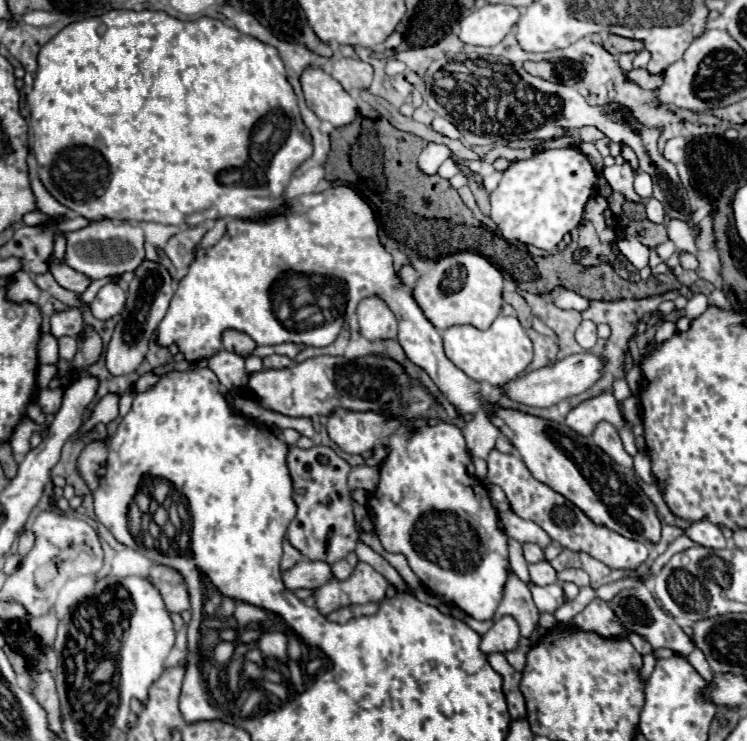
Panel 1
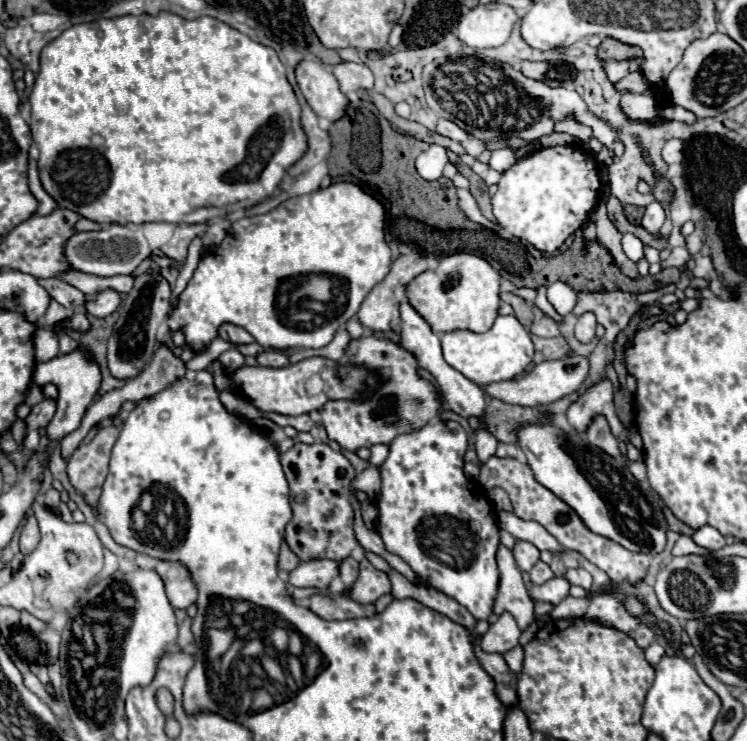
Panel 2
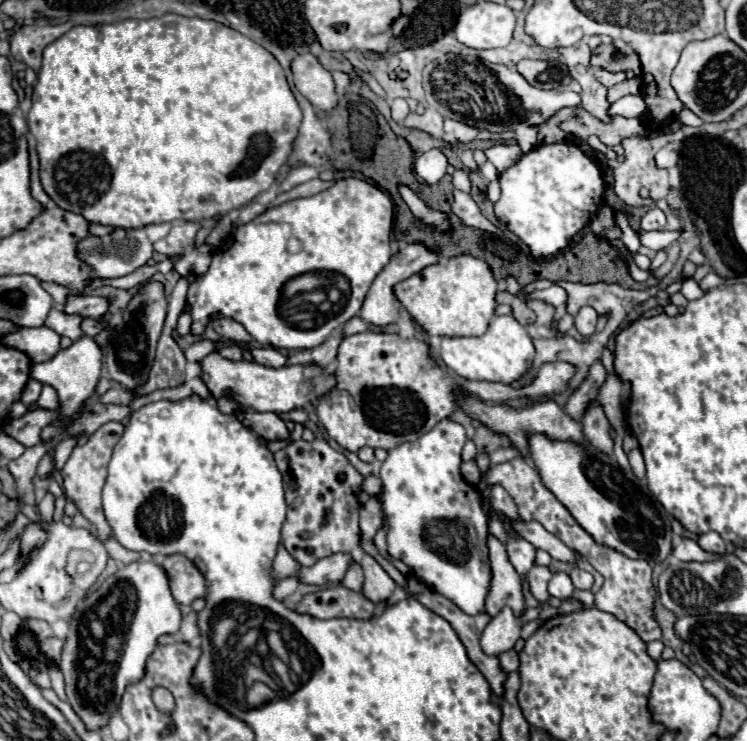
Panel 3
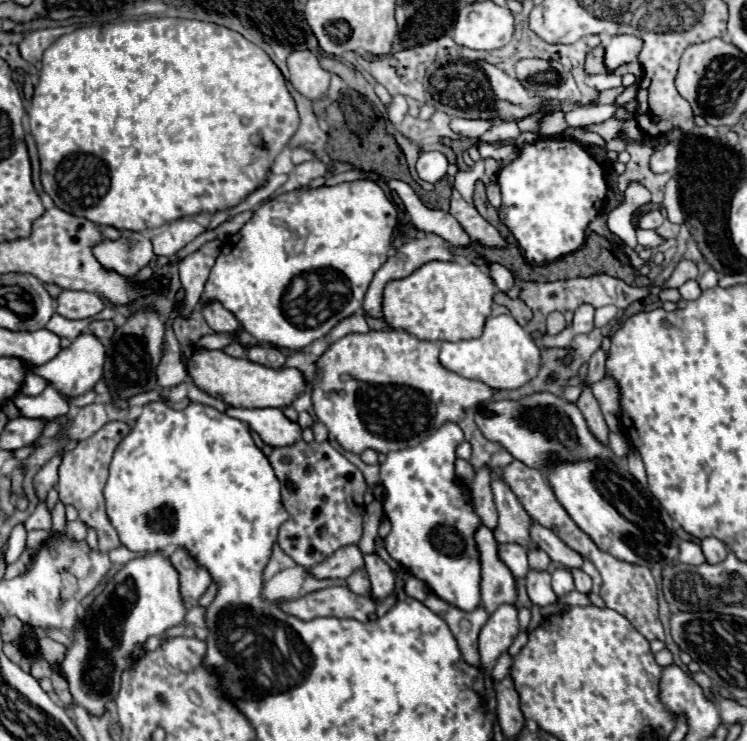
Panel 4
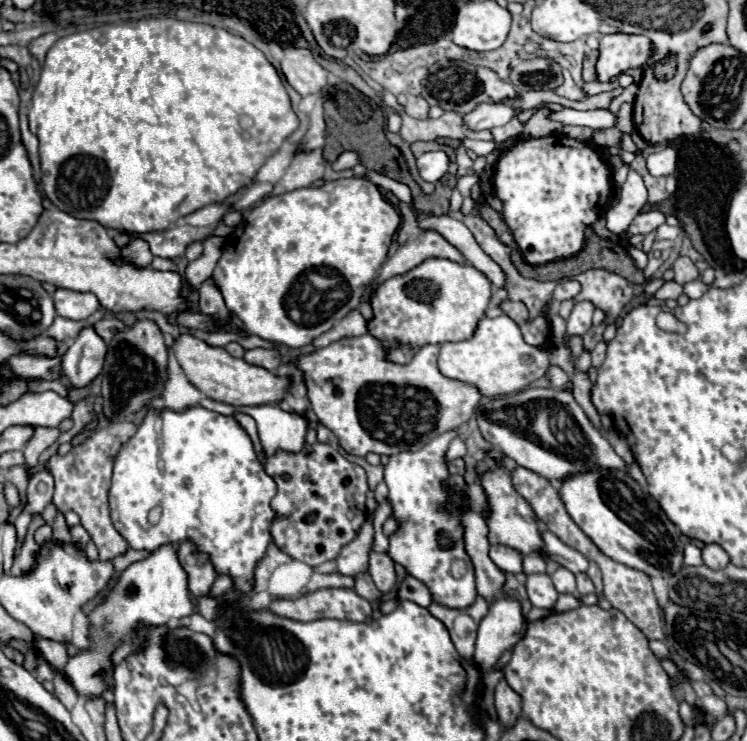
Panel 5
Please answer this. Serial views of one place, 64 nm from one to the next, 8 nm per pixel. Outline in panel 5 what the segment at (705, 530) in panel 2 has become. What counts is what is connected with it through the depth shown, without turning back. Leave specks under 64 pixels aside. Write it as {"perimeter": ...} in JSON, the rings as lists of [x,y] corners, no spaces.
{"perimeter":[[[706,544],[706,546],[702,548],[702,558],[704,558],[704,564],[706,564],[708,568],[716,568],[716,570],[724,568],[724,566],[730,562],[730,556],[728,556],[726,550],[724,550],[722,546],[718,546],[718,544]]]}

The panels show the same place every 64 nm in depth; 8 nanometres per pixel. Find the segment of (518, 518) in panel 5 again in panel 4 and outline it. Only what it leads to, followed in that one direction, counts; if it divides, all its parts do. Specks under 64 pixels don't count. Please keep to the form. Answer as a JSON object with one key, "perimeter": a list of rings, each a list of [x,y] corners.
{"perimeter":[[[492,480],[492,494],[494,504],[498,510],[498,528],[494,530],[494,536],[498,542],[516,542],[516,544],[530,544],[528,528],[530,528],[530,516],[524,512],[522,504],[516,500],[514,492],[502,482]]]}

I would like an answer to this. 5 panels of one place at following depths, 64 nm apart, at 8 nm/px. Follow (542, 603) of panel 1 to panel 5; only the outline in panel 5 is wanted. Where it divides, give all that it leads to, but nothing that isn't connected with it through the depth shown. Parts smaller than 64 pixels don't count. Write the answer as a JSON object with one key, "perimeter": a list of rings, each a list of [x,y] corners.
{"perimeter":[[[560,566],[560,568],[552,574],[552,582],[554,582],[554,588],[556,588],[560,594],[576,594],[574,574],[568,572],[566,568]]]}

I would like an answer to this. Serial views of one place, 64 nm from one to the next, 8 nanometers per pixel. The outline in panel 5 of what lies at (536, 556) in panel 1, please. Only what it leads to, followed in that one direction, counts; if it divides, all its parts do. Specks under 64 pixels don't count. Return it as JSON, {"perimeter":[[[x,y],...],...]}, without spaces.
{"perimeter":[[[496,544],[490,548],[490,556],[494,560],[494,564],[498,568],[502,568],[504,572],[512,572],[512,574],[520,574],[522,572],[522,552],[504,546],[504,544]]]}

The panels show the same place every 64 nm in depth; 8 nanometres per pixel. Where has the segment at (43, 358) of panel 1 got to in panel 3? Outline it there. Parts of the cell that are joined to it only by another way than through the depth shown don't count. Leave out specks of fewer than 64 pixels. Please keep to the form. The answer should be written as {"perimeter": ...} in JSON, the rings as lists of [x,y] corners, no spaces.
{"perimeter":[[[46,326],[22,328],[14,334],[8,334],[4,344],[26,352],[32,362],[46,362],[60,350],[60,336]]]}

